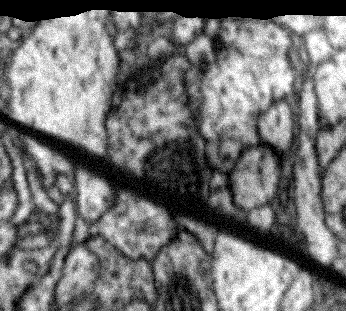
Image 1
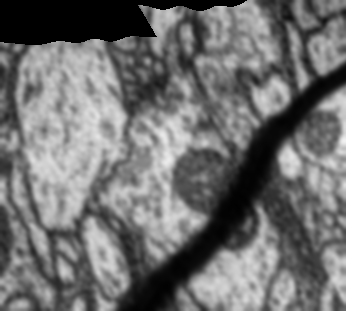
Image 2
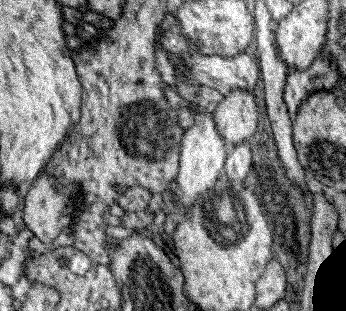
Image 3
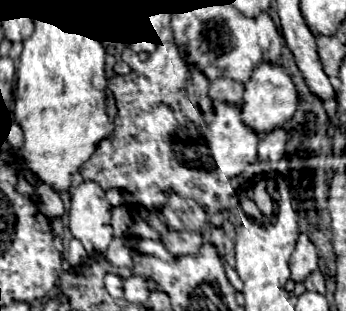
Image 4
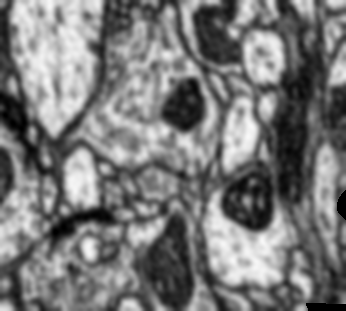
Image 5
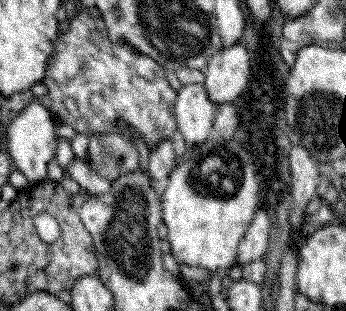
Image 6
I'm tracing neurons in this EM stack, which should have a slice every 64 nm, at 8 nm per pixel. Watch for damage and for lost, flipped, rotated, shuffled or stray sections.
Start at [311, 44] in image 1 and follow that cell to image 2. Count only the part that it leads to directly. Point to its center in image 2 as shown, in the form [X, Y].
[300, 11]

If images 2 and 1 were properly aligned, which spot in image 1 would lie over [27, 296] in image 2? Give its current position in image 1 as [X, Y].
[14, 213]

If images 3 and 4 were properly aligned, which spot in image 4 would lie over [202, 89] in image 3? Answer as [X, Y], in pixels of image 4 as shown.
[224, 79]

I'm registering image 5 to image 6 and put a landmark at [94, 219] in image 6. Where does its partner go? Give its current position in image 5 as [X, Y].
[141, 236]

